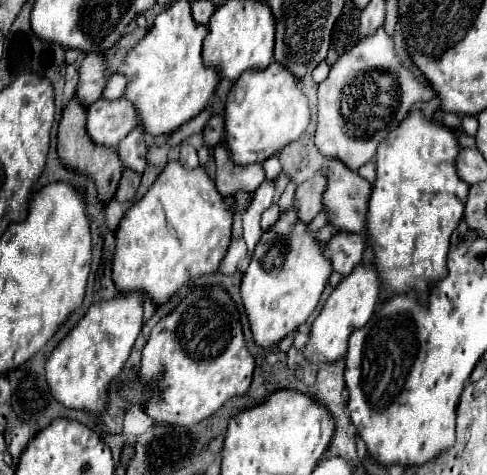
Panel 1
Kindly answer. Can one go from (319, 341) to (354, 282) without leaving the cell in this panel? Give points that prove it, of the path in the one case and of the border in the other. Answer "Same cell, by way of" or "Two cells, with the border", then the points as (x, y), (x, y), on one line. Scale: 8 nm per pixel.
Same cell, by way of (343, 314)

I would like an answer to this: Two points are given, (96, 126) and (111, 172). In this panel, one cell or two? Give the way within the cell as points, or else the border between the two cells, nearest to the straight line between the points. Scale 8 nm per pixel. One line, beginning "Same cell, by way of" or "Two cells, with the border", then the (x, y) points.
Two cells, with the border (87, 107), (86, 128), (91, 139), (99, 145), (106, 145), (116, 150)

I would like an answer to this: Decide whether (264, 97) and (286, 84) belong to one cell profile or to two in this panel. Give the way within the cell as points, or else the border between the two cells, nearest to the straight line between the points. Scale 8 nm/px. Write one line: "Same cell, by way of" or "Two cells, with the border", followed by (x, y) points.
Same cell, by way of (282, 99)

